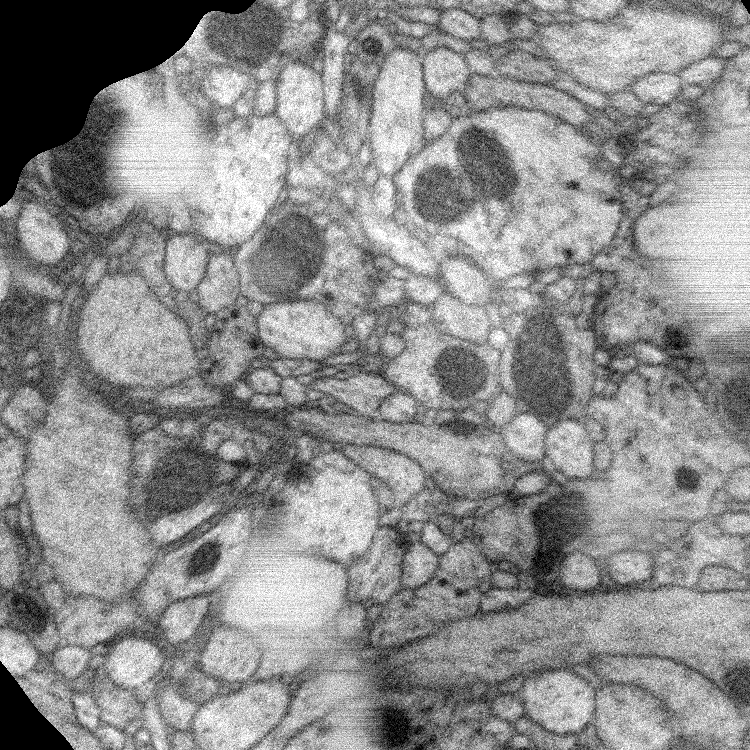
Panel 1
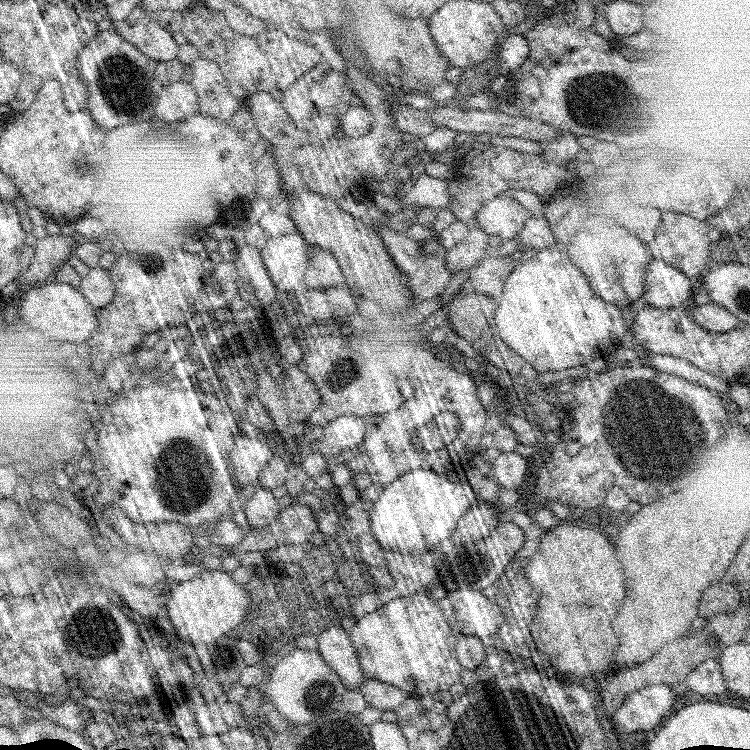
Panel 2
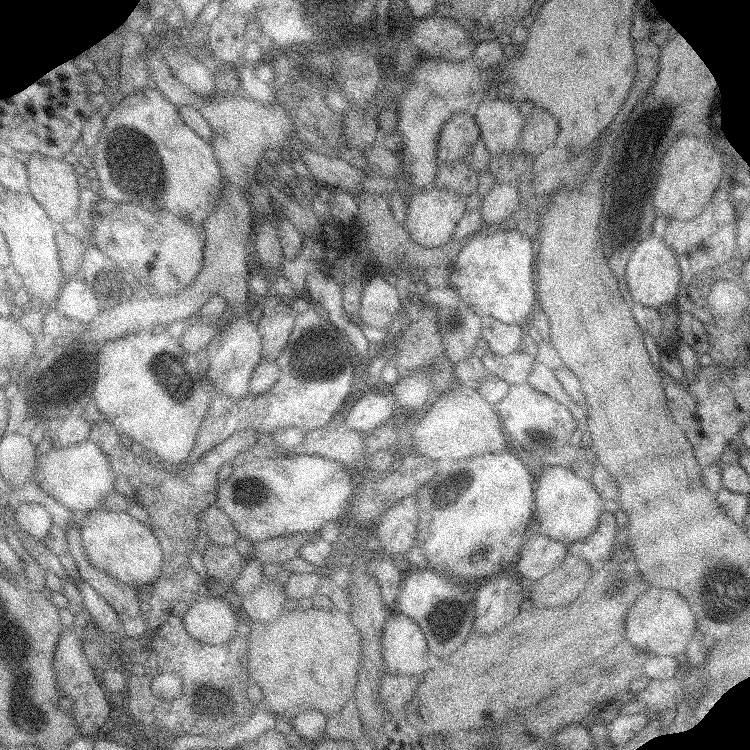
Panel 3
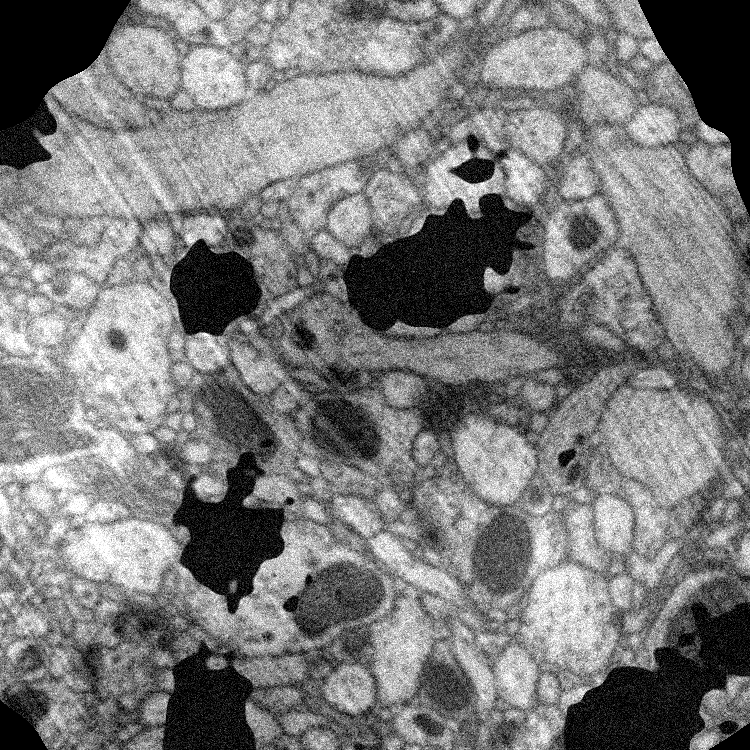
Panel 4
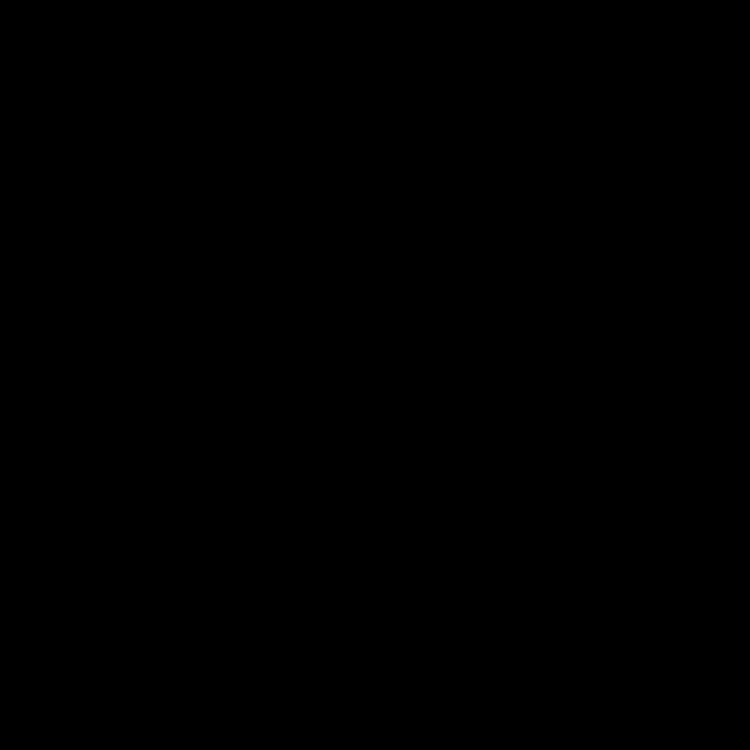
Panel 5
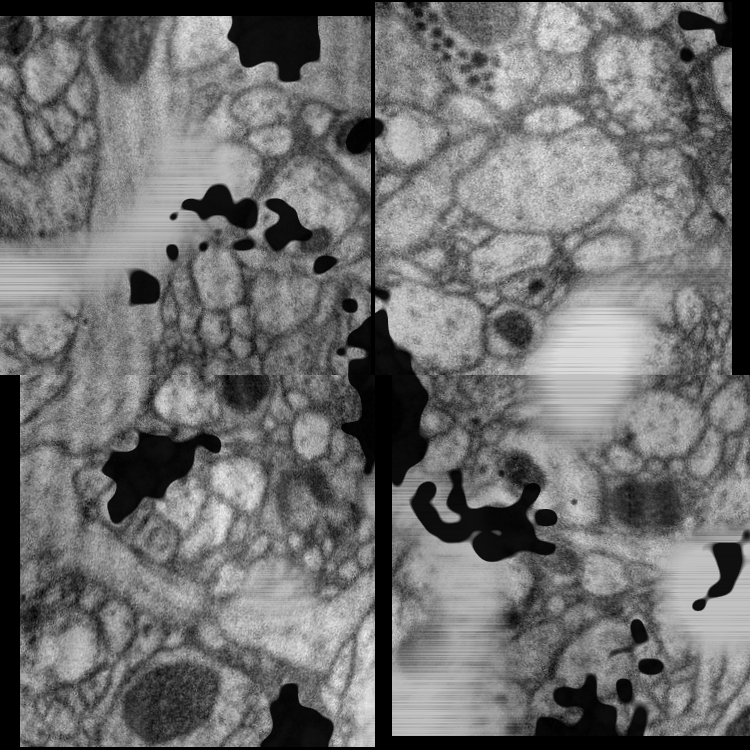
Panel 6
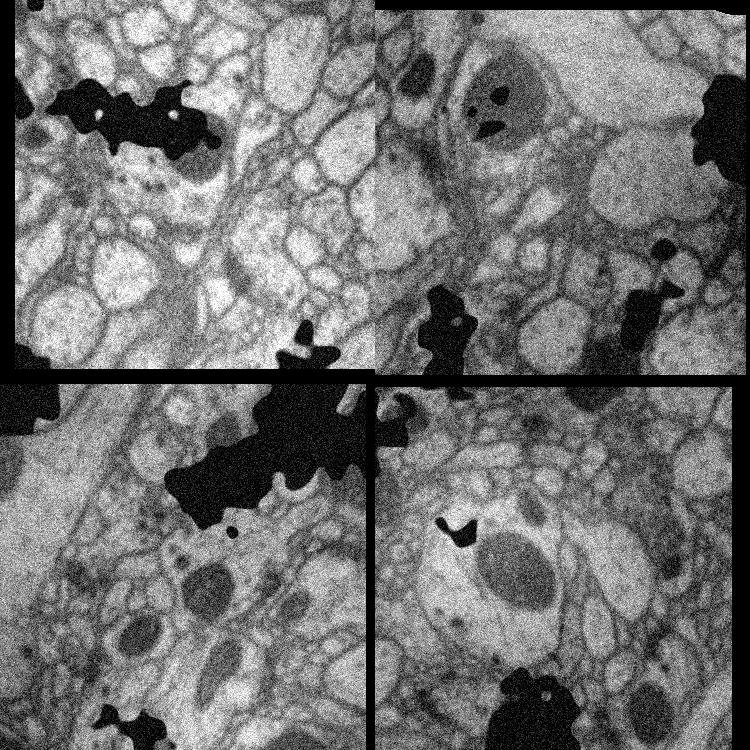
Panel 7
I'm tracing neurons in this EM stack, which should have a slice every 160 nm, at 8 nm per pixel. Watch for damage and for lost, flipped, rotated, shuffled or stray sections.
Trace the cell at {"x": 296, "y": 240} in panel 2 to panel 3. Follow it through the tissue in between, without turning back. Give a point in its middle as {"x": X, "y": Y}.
{"x": 431, "y": 217}

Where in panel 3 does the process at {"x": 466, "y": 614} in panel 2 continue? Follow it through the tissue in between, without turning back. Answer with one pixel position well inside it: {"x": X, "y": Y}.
{"x": 212, "y": 620}

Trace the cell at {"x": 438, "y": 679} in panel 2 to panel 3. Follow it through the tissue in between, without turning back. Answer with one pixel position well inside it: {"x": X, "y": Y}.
{"x": 130, "y": 551}

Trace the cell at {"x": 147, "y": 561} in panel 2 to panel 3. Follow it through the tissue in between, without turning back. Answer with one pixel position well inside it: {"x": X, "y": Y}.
{"x": 77, "y": 301}

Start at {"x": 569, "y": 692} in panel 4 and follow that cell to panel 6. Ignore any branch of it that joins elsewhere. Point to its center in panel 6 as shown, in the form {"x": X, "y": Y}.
{"x": 733, "y": 406}

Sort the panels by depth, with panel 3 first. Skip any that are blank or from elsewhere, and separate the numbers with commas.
3, 6, 4, 1, 7, 2

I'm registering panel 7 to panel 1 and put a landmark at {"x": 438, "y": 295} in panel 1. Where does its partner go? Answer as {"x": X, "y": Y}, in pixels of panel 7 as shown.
{"x": 460, "y": 444}

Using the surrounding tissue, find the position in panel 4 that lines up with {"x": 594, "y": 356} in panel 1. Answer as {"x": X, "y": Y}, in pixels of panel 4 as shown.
{"x": 198, "y": 442}

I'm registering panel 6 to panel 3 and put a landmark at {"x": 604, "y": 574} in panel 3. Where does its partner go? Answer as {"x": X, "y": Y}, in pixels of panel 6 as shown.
{"x": 226, "y": 93}

